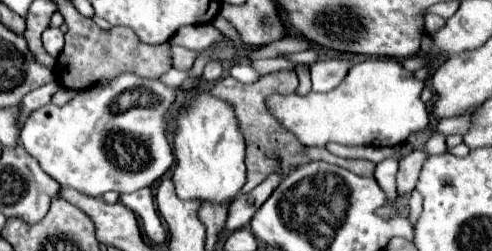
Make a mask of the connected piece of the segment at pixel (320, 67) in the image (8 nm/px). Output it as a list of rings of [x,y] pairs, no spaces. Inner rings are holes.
[[[326,59],[326,61],[314,63],[310,67],[312,91],[318,91],[318,93],[332,91],[334,87],[338,87],[344,81],[350,67],[352,67],[352,63],[344,61],[344,59]]]

